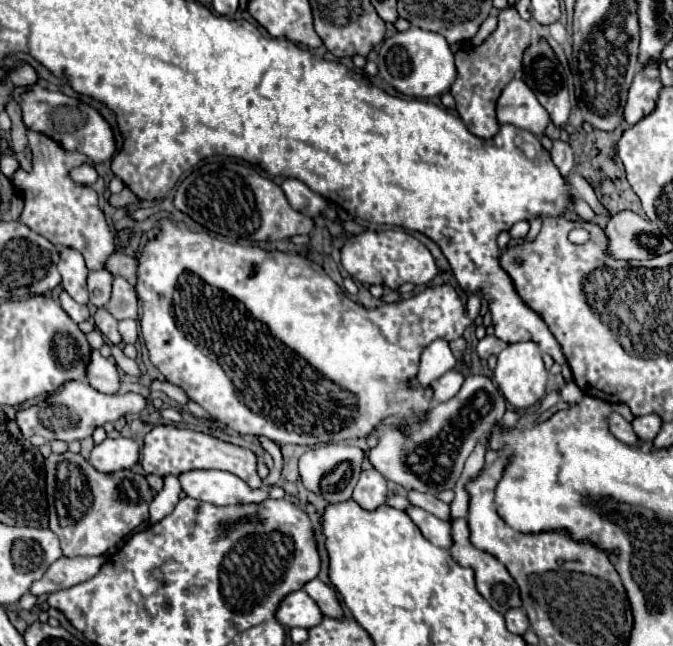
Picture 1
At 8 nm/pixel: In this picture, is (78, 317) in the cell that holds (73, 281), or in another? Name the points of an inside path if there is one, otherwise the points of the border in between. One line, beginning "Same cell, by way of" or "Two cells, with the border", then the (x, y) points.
Two cells, with the border (65, 290), (68, 292), (68, 295), (70, 295), (70, 297), (74, 299), (74, 301), (77, 301), (81, 304), (89, 305)

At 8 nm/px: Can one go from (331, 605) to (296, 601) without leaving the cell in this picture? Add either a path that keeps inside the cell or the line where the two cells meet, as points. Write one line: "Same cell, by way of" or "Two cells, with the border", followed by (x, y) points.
Two cells, with the border (303, 590), (318, 604), (320, 611), (322, 611), (324, 615)

